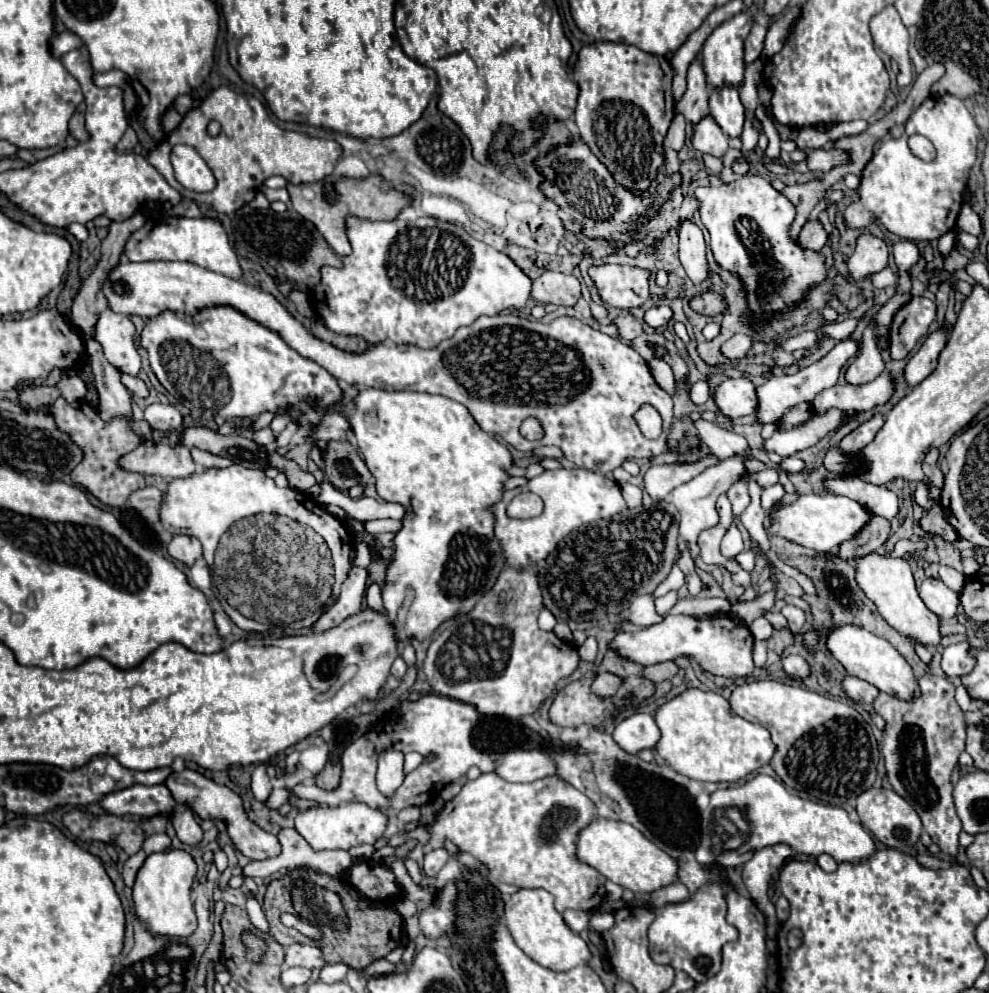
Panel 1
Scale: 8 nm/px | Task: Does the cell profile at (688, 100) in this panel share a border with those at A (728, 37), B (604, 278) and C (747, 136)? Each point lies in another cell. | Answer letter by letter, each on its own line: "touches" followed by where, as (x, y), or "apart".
A: touches (704, 73)
B: apart
C: apart

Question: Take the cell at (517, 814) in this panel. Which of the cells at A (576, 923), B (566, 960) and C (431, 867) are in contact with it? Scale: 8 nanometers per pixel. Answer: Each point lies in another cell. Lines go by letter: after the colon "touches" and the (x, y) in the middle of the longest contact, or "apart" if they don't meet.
A: touches (577, 909)
B: touches (548, 892)
C: touches (434, 849)

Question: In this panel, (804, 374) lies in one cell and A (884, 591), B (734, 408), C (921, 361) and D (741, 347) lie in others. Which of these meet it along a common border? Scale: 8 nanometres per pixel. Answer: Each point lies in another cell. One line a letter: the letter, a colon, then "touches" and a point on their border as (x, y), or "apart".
A: apart
B: touches (757, 400)
C: apart
D: apart

